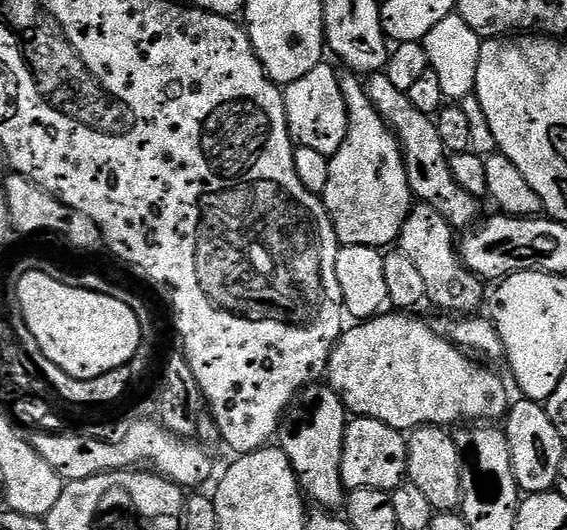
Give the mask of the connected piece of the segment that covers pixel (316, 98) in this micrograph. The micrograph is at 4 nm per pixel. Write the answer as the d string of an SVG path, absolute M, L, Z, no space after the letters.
M327 64L310 68L306 76L294 80L283 87L284 107L288 121L288 134L293 143L302 148L314 148L314 152L322 152L322 156L331 158L342 148L342 140L346 140L348 131L348 109L346 100L338 88L335 69Z

